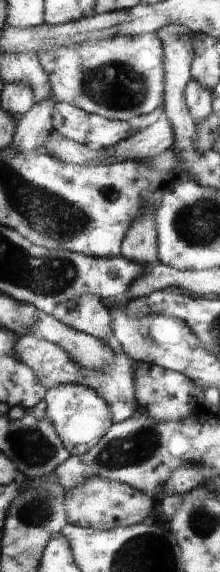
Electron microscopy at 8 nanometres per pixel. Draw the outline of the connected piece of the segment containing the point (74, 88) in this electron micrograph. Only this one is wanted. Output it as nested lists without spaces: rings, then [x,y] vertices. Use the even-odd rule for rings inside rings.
[[[158,34],[118,36],[102,42],[84,42],[40,52],[54,86],[57,102],[70,102],[106,118],[134,120],[162,106],[164,90],[164,44]]]

